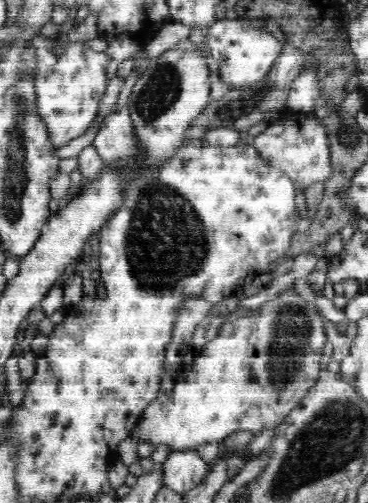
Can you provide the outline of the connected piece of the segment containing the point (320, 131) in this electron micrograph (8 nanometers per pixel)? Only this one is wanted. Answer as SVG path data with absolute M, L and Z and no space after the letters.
M300 114L296 120L278 119L253 139L261 159L287 173L293 184L301 186L303 191L314 182L324 184L329 180L332 167L327 131L320 119L312 114Z

